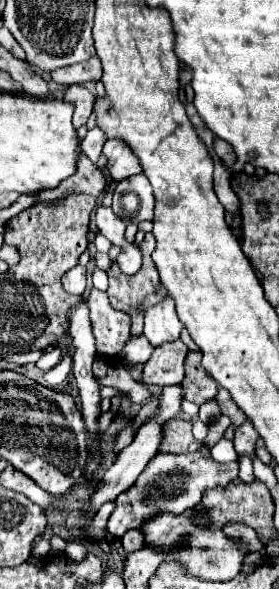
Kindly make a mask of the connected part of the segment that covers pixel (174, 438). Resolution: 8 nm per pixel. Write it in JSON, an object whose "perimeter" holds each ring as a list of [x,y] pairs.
{"perimeter":[[[175,419],[163,425],[163,441],[159,445],[159,453],[195,453],[199,451],[205,457],[211,457],[209,447],[203,441],[197,441],[191,433],[191,423],[183,419]]]}

